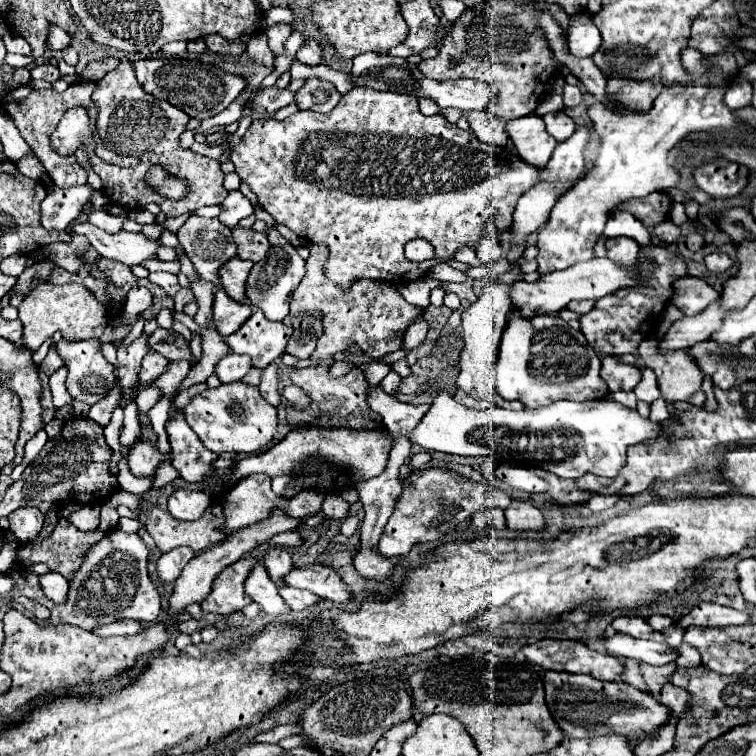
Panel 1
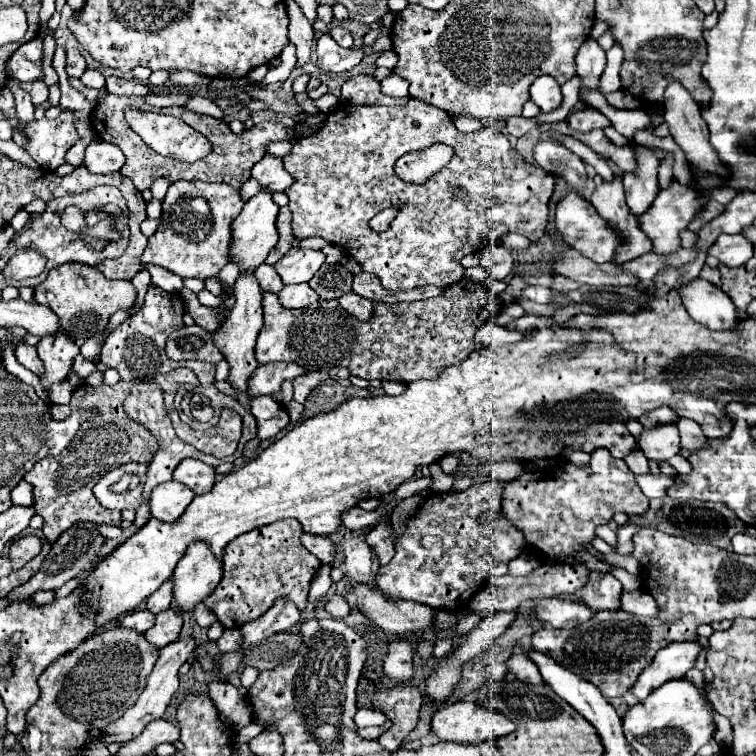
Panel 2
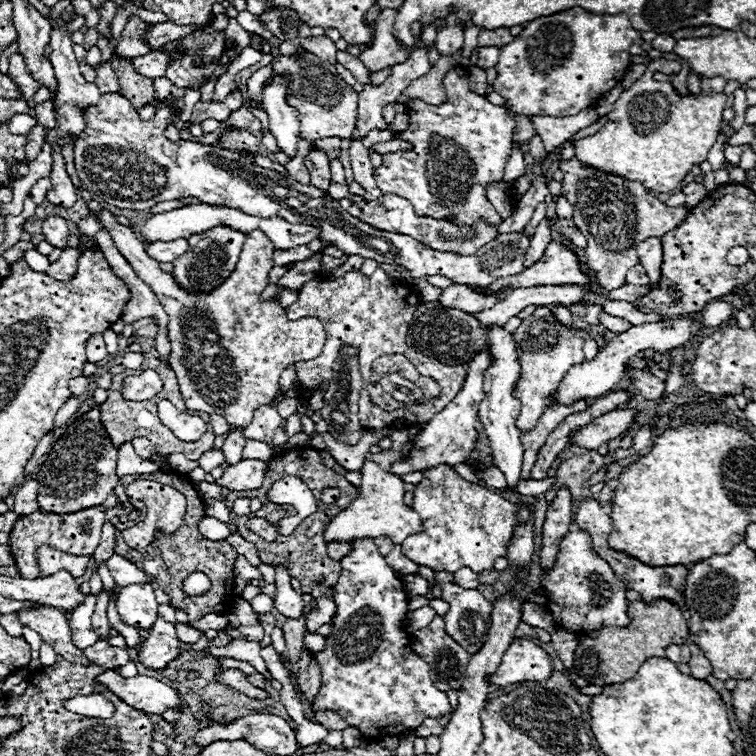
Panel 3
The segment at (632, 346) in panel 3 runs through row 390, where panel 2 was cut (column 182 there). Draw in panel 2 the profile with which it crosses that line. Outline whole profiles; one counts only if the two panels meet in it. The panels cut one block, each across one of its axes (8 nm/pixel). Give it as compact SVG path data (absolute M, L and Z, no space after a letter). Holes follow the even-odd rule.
M190 544L188 552L182 556L180 564L174 570L174 600L182 608L182 612L192 612L198 602L210 596L210 592L218 586L222 578L222 558L216 560L208 544Z

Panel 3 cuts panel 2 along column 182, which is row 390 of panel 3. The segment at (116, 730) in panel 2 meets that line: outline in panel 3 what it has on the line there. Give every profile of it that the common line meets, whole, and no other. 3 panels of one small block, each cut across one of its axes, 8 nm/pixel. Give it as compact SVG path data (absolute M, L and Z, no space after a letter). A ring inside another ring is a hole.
M628 366L626 368L626 374L632 382L632 386L636 390L640 390L638 394L642 394L644 398L648 400L656 400L660 398L660 394L664 392L664 382L660 382L656 376L652 376L650 372L644 372L644 370L638 370L638 368L632 368Z

